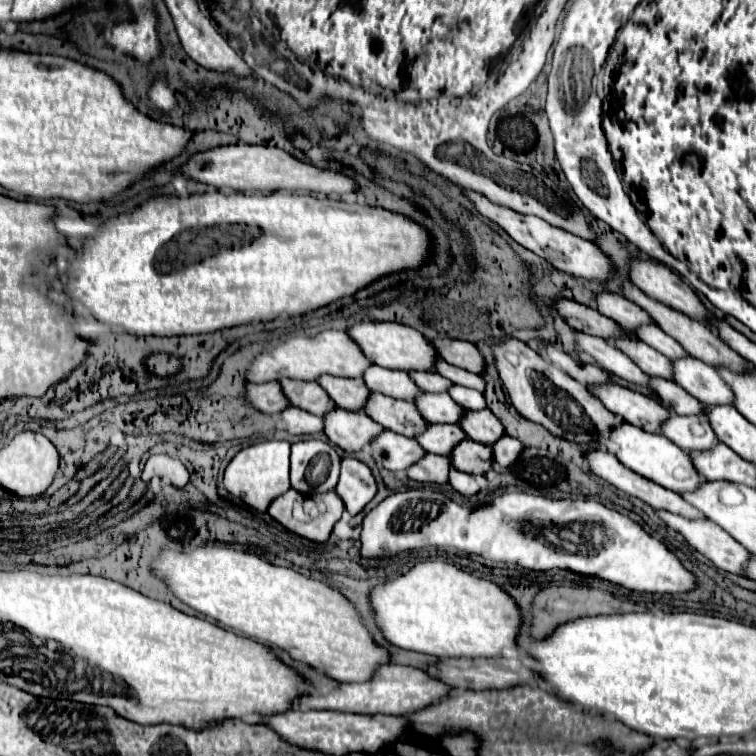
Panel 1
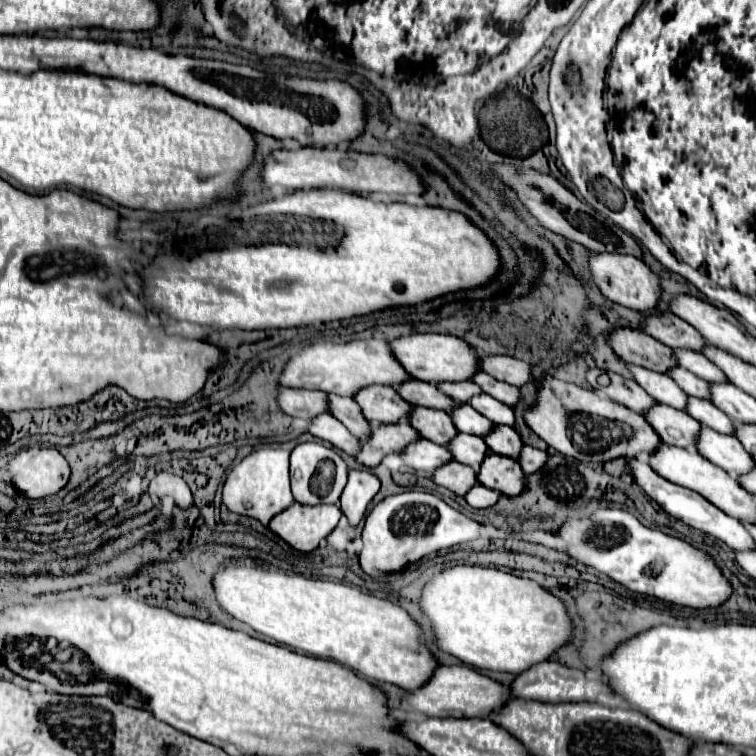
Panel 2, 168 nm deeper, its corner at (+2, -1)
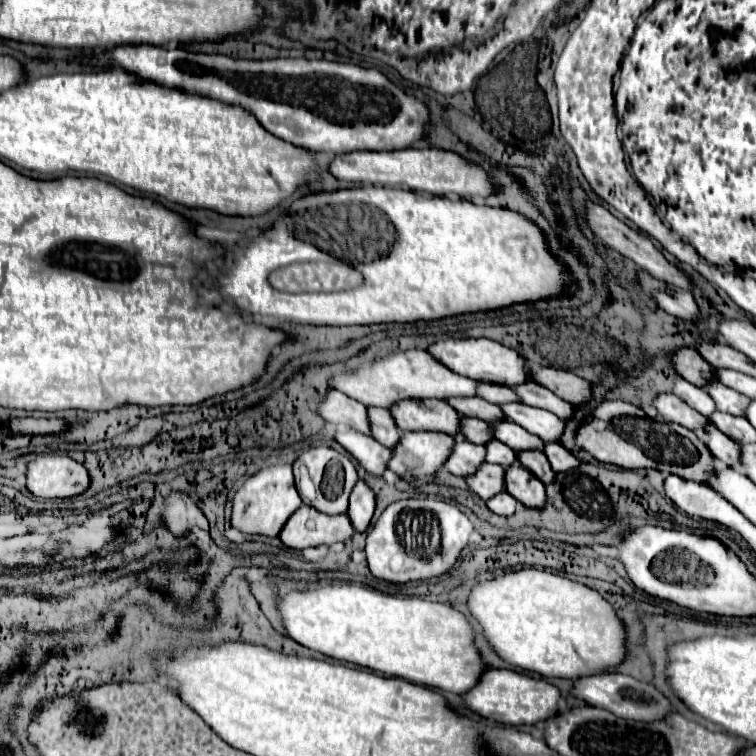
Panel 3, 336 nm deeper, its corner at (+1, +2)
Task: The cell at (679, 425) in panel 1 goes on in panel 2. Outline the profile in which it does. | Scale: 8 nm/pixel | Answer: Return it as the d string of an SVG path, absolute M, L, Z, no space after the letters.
M701 425L695 437L695 449L713 465L725 469L731 477L747 473L747 469L755 465L755 461L751 461L751 455L739 445L733 435L723 435L707 425Z

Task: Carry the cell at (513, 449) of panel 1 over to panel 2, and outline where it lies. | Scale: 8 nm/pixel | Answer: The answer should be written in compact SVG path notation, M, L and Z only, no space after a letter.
M523 445L519 457L517 457L517 463L521 465L523 473L533 473L535 469L541 469L543 467L543 461L547 459L545 451L539 451L535 447L529 447L529 445Z

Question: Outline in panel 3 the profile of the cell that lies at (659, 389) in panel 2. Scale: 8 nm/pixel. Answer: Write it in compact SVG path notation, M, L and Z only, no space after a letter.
M674 378L674 394L680 396L684 402L688 402L692 408L696 408L704 416L710 416L712 412L716 412L716 404L712 396L704 388L684 382L684 378Z

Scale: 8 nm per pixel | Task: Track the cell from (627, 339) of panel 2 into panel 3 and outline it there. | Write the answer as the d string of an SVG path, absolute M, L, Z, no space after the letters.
M682 348L676 354L670 356L670 360L674 362L678 374L688 380L694 386L708 386L710 382L716 380L716 368L712 364L708 364L696 350L692 348Z

